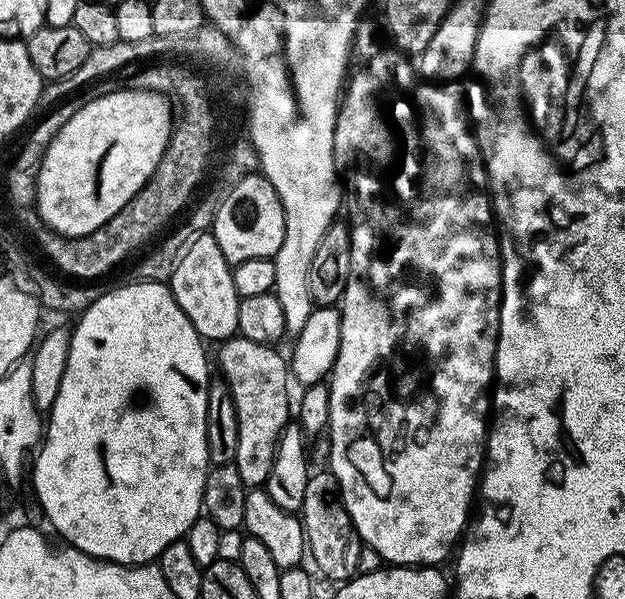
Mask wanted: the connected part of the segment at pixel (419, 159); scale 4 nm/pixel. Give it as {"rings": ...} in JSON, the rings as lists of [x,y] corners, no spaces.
{"rings":[[[361,20],[356,25],[355,53],[360,53],[368,59],[356,71],[351,71],[336,112],[334,152],[337,167],[342,168],[342,178],[346,183],[346,221],[350,227],[350,276],[346,280],[346,292],[338,303],[340,347],[328,382],[330,416],[326,438],[332,441],[332,447],[328,450],[328,458],[332,461],[330,471],[337,478],[340,499],[346,512],[350,514],[350,520],[353,521],[363,545],[369,551],[377,550],[385,558],[385,563],[419,568],[436,566],[448,553],[451,555],[470,522],[468,509],[472,506],[472,498],[474,506],[474,495],[478,490],[478,479],[481,477],[486,457],[486,431],[490,425],[490,387],[494,382],[496,337],[500,331],[502,263],[500,242],[492,231],[494,211],[488,189],[488,172],[484,169],[480,147],[476,145],[476,135],[470,129],[470,119],[466,113],[465,87],[456,82],[433,84],[428,80],[417,81],[418,84],[415,86],[412,83],[413,63],[403,53],[392,48],[387,49],[380,50],[379,44],[372,42],[372,26],[368,20]]]}

